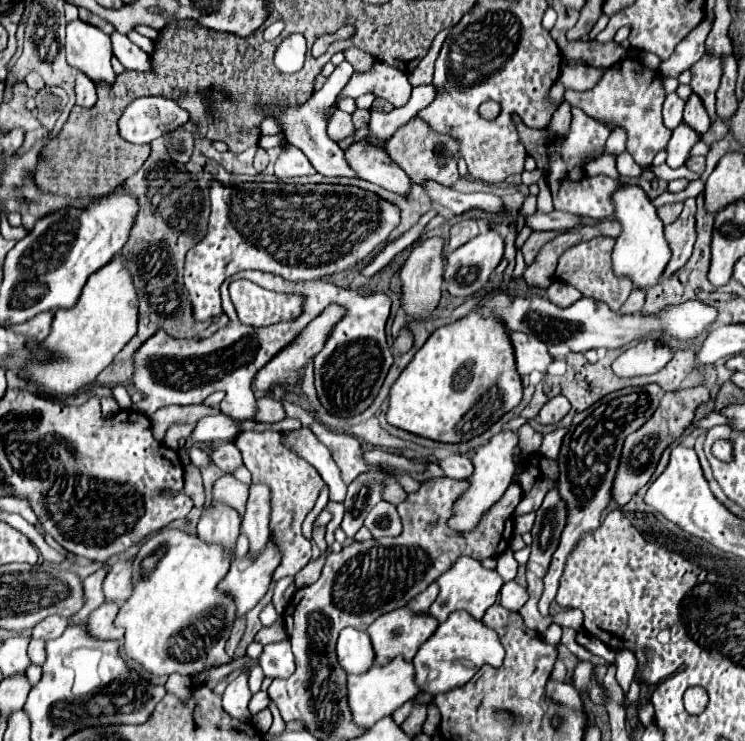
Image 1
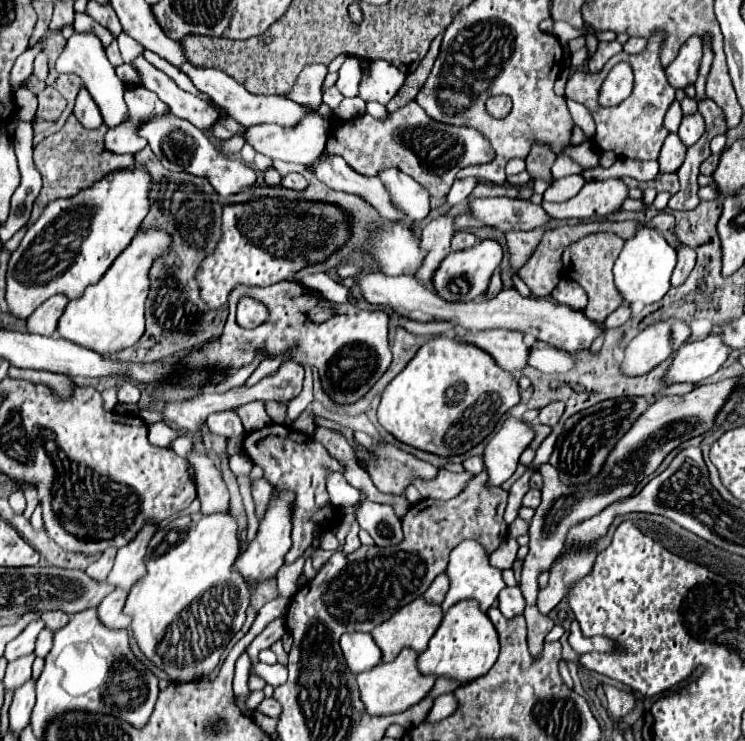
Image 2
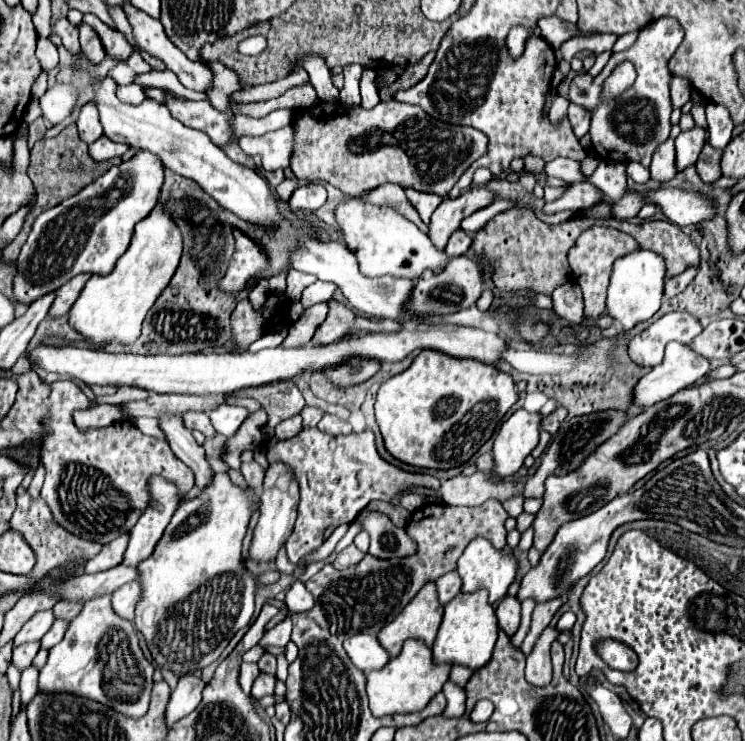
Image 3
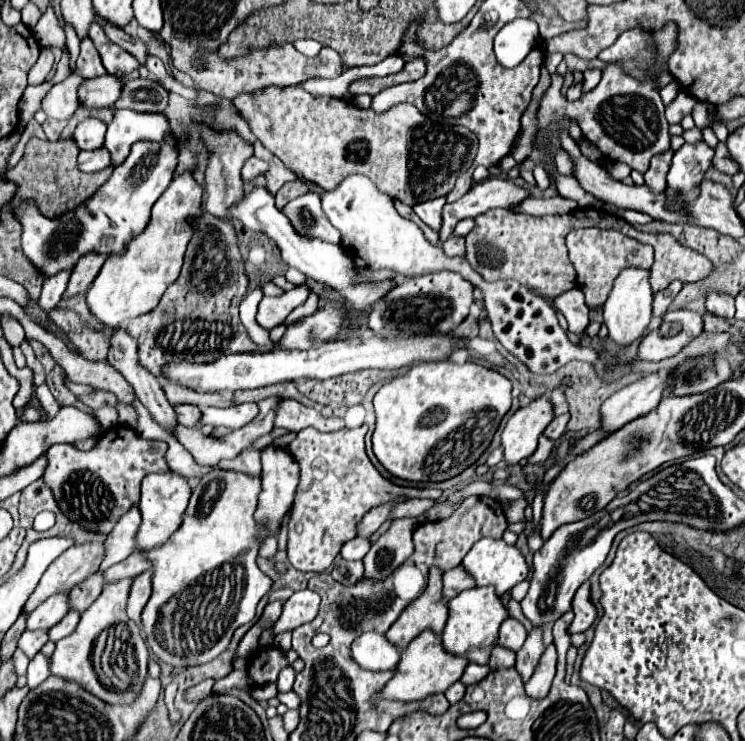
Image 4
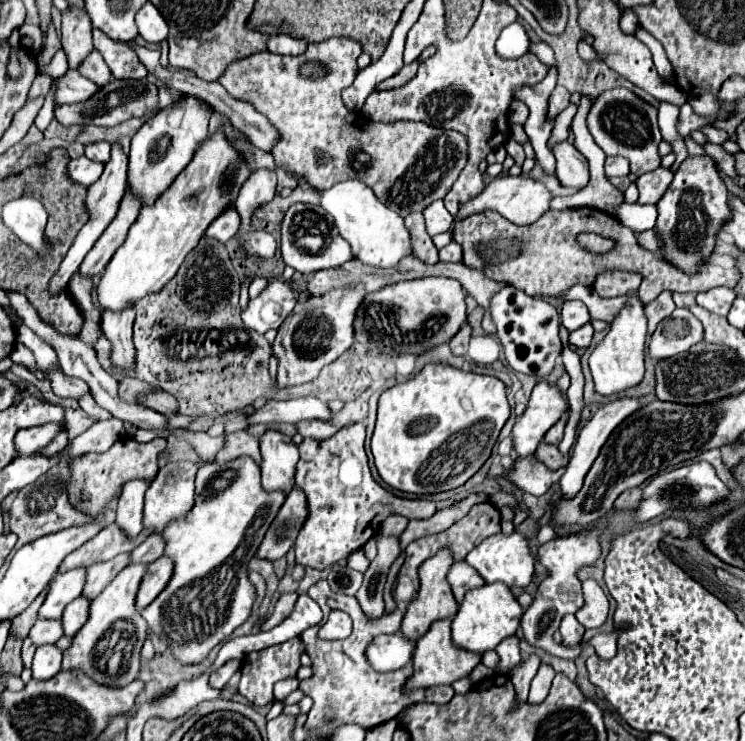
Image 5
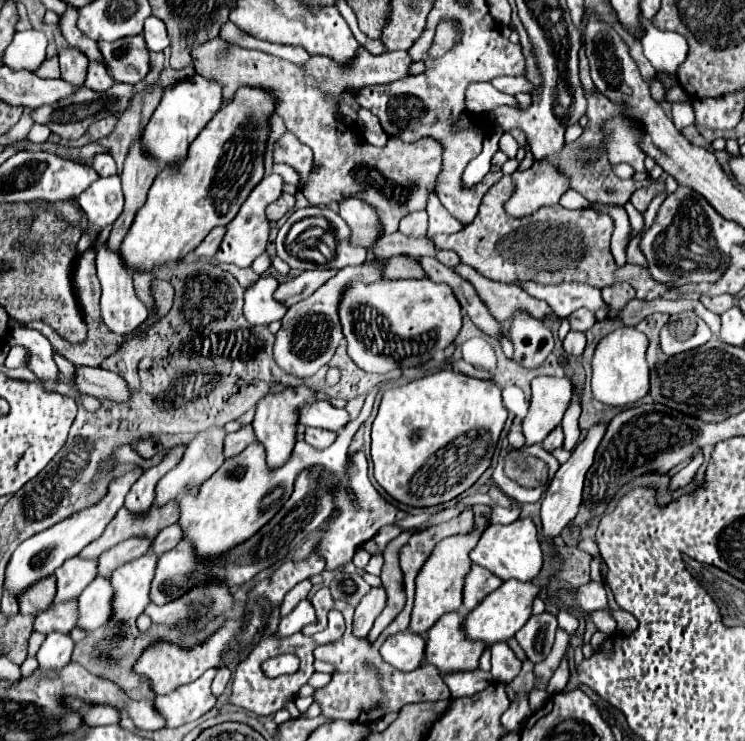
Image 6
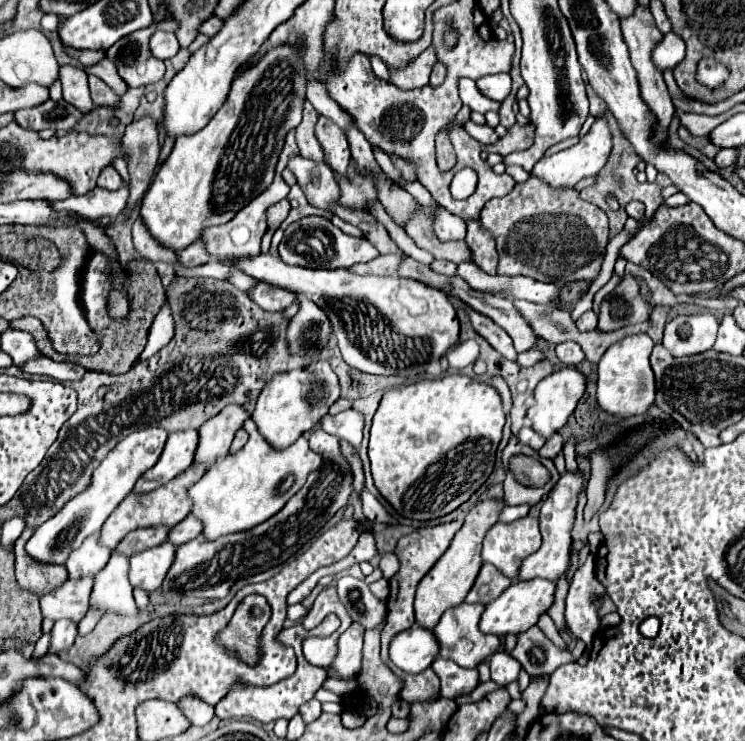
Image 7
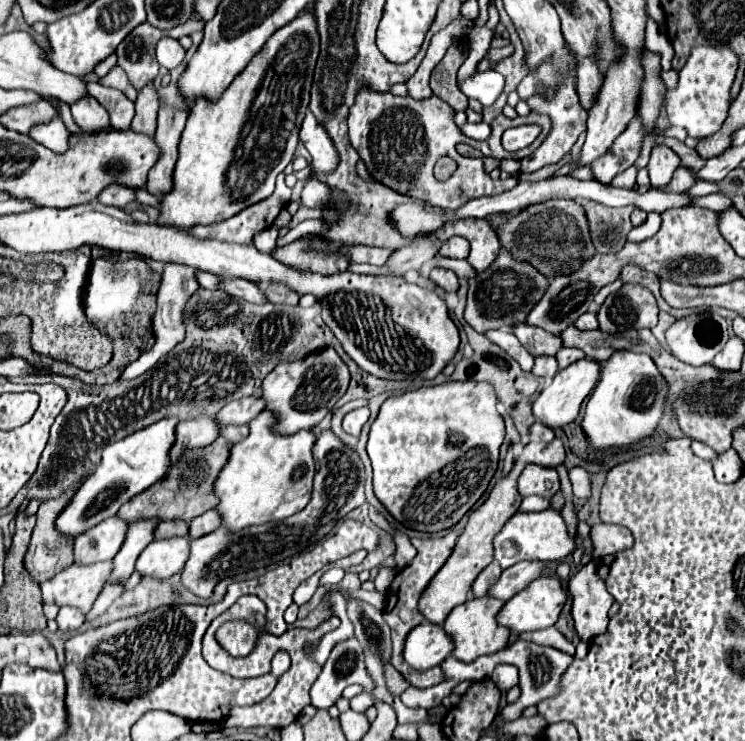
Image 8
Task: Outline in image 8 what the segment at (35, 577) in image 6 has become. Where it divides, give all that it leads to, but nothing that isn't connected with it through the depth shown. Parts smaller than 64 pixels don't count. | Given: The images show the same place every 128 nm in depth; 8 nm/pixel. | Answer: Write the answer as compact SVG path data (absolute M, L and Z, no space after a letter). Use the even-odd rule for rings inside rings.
M164 418L154 422L118 442L112 442L104 448L100 464L88 476L88 480L78 488L66 510L58 516L56 526L60 532L78 536L92 526L100 524L104 518L110 518L118 512L118 508L128 502L132 496L156 484L168 470L170 464L170 448L174 446L174 430L178 418Z

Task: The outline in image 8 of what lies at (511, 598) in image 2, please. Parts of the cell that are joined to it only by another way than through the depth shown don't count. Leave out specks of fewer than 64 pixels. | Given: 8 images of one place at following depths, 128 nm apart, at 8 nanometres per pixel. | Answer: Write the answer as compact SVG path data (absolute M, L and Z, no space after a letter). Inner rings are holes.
M502 664L494 670L492 682L498 686L498 690L508 692L512 686L518 684L518 670L514 670L514 666L510 666L510 664Z

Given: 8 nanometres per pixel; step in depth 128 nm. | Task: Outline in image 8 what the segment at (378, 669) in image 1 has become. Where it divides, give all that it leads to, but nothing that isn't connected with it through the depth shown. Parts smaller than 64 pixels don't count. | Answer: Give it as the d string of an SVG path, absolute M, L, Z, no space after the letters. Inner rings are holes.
M472 598L460 606L456 606L446 622L444 622L444 630L452 636L456 648L454 648L454 656L462 662L472 662L476 660L478 656L484 656L484 654L494 654L498 650L502 650L506 644L508 644L508 638L510 638L510 630L500 626L496 622L496 614L500 612L500 608L504 606L502 600L494 600L494 598Z

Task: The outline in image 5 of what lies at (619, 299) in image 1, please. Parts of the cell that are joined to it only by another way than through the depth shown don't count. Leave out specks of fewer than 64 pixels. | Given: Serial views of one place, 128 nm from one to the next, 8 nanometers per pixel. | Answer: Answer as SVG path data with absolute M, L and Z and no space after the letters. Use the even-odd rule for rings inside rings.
M580 234L580 244L584 248L588 248L590 252L596 252L596 254L604 254L606 250L610 250L614 246L612 240L608 238L602 238L602 236L596 236L596 234ZM604 272L596 278L594 282L594 290L602 296L602 298L614 298L614 296L624 296L634 292L640 286L640 274L634 272Z

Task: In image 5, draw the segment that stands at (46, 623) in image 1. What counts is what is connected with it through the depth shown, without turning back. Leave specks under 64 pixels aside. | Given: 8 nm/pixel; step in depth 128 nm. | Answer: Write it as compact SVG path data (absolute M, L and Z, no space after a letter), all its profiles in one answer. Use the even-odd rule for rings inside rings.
M118 554L112 560L106 562L98 562L94 566L88 568L88 576L86 576L86 586L84 592L90 600L96 598L96 594L100 594L104 590L104 586L110 584L110 580L126 566L130 564L130 554Z

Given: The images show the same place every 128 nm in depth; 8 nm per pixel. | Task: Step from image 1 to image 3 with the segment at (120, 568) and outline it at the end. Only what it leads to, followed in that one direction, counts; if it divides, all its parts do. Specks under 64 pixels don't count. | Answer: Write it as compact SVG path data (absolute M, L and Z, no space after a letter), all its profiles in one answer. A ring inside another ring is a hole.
M162 476L150 478L148 490L150 506L130 530L130 544L122 562L126 566L138 566L154 552L156 542L162 538L166 526L170 524L170 518L182 502L178 488L172 482L166 482Z

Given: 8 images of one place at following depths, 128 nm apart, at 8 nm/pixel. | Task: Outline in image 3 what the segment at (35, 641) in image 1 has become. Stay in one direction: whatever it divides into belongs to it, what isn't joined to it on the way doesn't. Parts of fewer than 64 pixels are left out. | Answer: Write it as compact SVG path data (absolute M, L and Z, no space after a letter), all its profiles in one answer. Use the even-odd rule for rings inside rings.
M58 618L58 620L54 622L54 626L44 634L44 638L42 638L42 648L50 650L54 644L58 644L58 642L64 638L64 634L66 634L68 624L70 624L70 622L66 622L66 620L60 620L60 618Z

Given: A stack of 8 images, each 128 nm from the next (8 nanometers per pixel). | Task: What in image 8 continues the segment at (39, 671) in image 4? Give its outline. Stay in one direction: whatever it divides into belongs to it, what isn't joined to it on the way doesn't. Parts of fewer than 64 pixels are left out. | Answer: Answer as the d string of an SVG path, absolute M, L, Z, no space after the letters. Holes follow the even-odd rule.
M62 606L58 616L56 616L56 622L58 622L58 628L62 632L72 632L76 628L80 628L86 620L86 614L82 614L82 610L74 608L74 606Z

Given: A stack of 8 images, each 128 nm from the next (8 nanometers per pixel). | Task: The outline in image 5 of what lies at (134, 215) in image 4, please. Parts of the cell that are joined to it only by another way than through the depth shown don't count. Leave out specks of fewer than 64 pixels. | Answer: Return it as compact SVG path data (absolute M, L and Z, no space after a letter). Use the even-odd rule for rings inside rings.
M184 96L178 102L162 108L144 122L144 126L134 134L130 148L130 164L128 164L128 188L142 198L142 204L152 204L158 194L170 188L174 178L188 166L194 150L208 136L208 118L212 114L212 106L196 96ZM22 196L4 206L2 212L4 224L28 246L34 250L48 250L44 240L46 228L46 210L40 200L32 196Z

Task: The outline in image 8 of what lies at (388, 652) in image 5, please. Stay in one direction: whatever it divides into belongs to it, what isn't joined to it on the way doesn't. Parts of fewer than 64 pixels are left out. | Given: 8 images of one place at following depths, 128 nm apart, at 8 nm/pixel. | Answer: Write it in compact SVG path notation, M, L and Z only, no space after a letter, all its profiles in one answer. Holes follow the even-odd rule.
M424 620L408 634L404 646L404 660L410 662L410 666L416 670L426 670L446 660L452 650L454 642L444 632L444 628Z

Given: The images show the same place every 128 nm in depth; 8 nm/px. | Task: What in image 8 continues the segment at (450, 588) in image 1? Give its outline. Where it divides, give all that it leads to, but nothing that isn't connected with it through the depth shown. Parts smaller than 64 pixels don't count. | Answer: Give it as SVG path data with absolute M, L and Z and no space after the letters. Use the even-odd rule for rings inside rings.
M558 510L542 512L516 512L494 538L494 560L502 568L510 568L522 560L538 562L562 562L578 548L576 538L568 534L568 526Z

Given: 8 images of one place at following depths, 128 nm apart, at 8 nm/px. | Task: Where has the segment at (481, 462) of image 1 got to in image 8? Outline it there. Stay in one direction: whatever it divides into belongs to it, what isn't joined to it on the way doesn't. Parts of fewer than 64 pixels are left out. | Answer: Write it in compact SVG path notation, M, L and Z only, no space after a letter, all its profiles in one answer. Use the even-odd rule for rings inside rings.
M582 358L574 364L570 364L568 368L556 372L552 384L548 388L544 388L536 402L534 402L534 414L538 420L542 420L544 424L548 424L550 428L562 428L566 424L570 424L578 412L580 412L580 406L584 402L584 398L592 392L592 388L598 384L598 378L600 378L600 364L590 360L590 358Z

